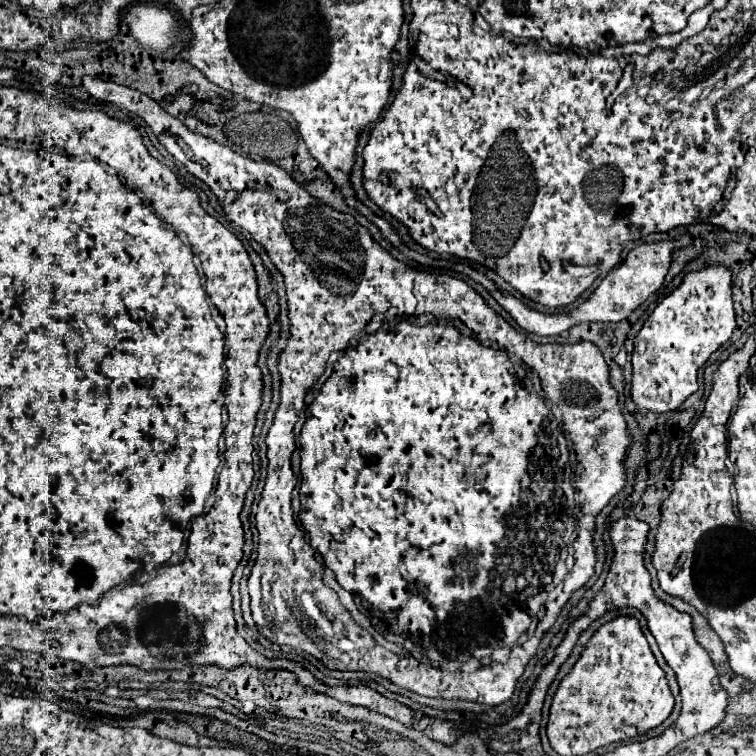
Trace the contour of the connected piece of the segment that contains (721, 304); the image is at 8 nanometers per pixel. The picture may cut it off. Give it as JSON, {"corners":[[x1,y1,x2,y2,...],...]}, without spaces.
{"corners":[[707,266,687,274,683,284,655,306,635,338,631,356,631,396,635,404,659,414,677,410,699,390,697,370,731,338,733,330,735,310,731,298,731,272,723,266]]}

